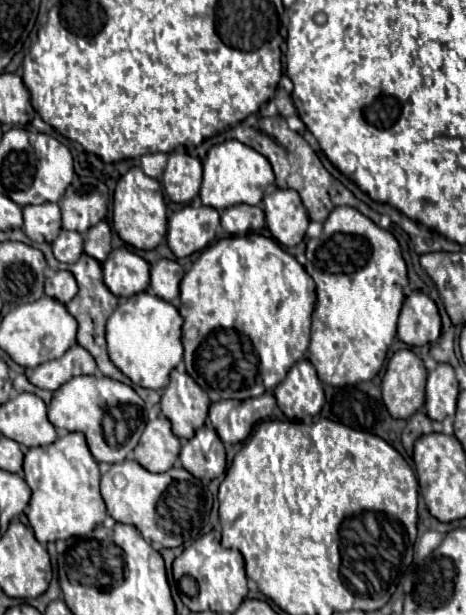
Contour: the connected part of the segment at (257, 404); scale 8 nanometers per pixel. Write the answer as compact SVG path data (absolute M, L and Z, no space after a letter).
M263 394L249 400L221 400L211 404L209 418L223 442L245 441L255 425L269 418L275 408L273 394Z

